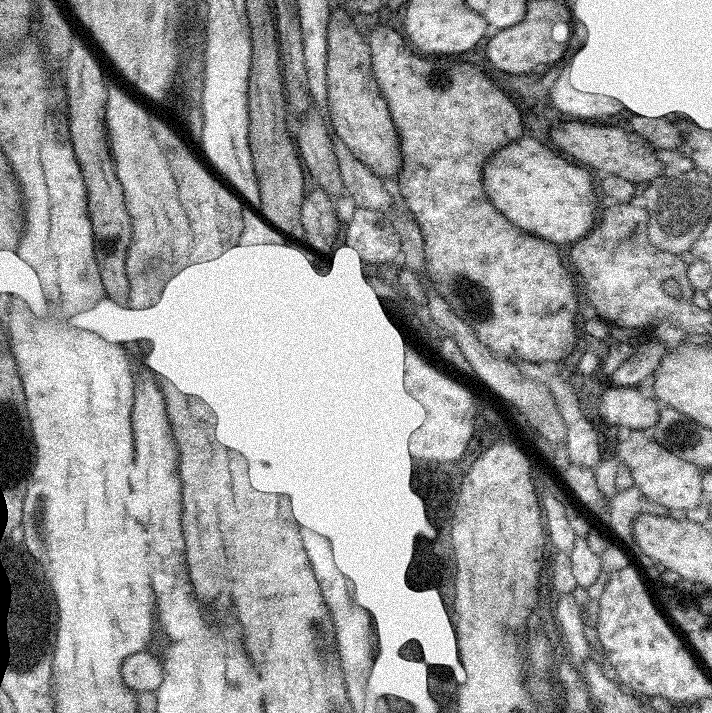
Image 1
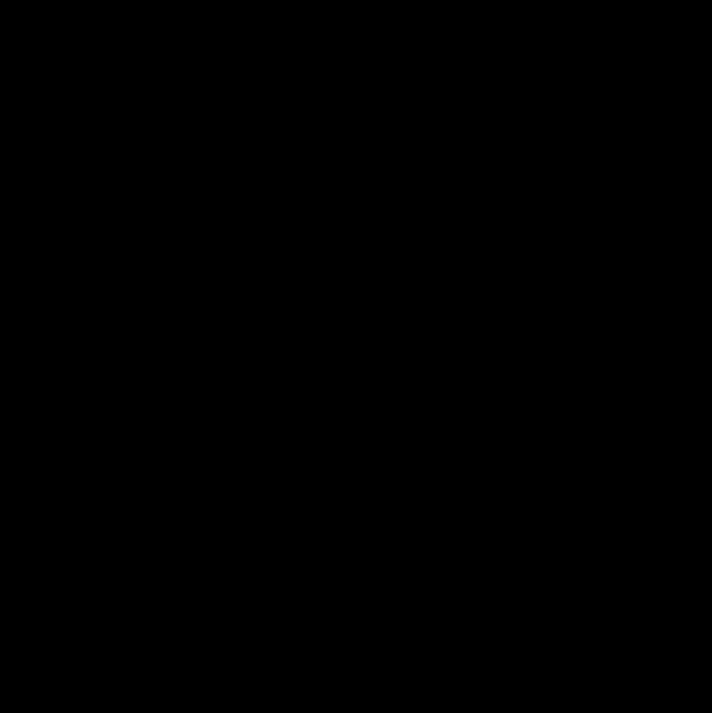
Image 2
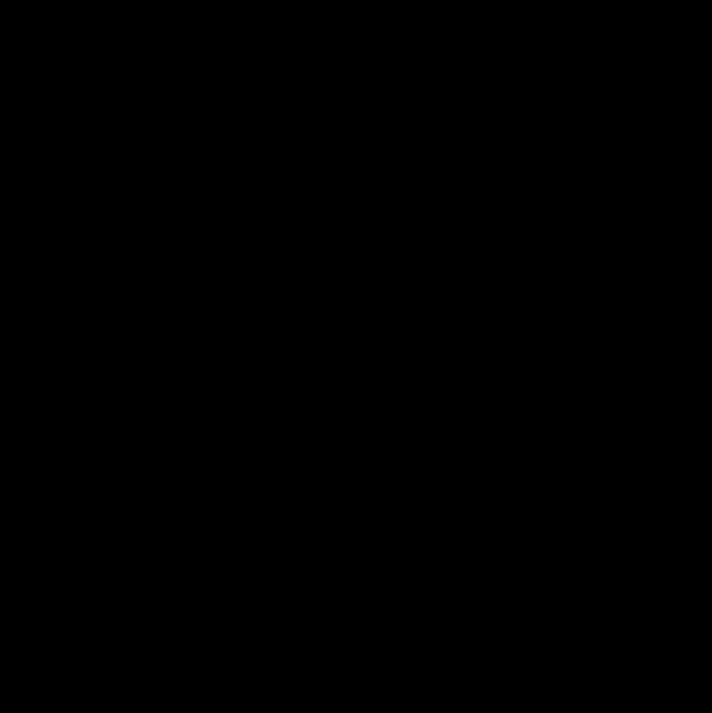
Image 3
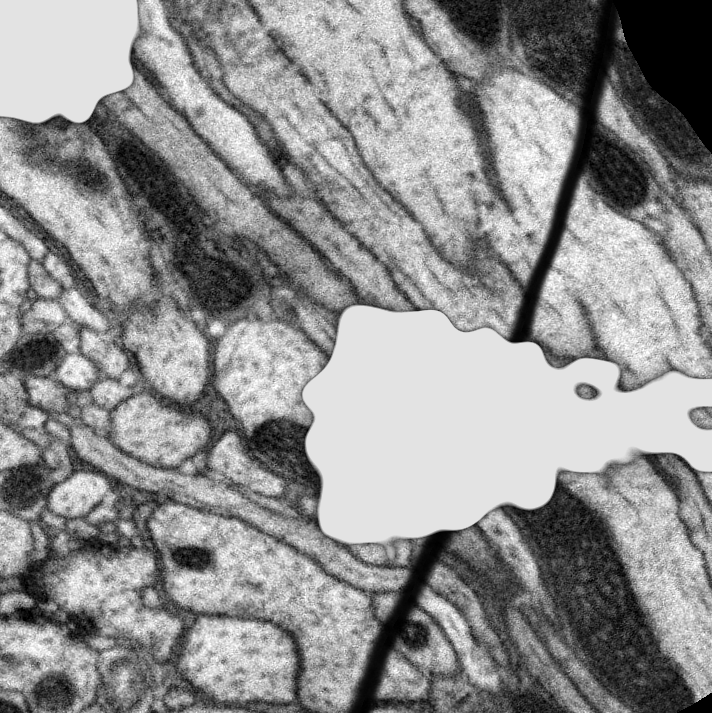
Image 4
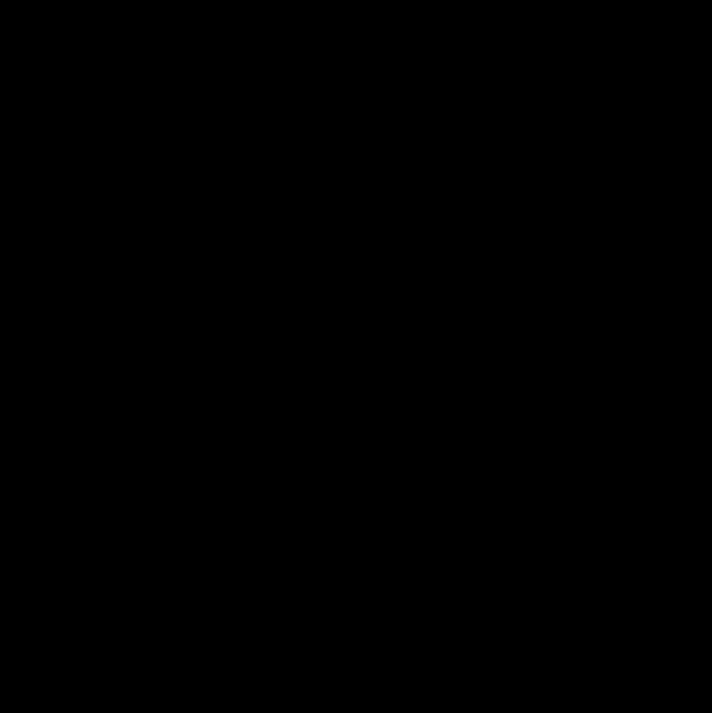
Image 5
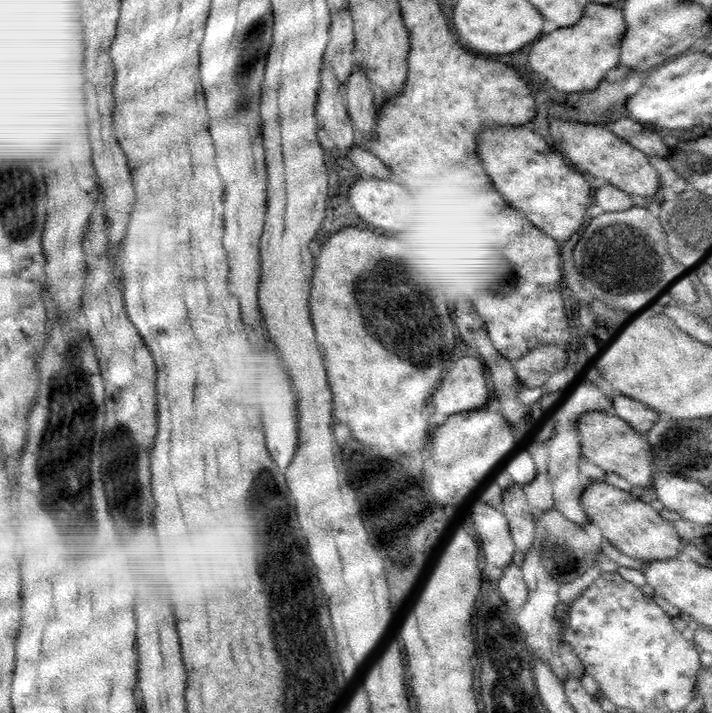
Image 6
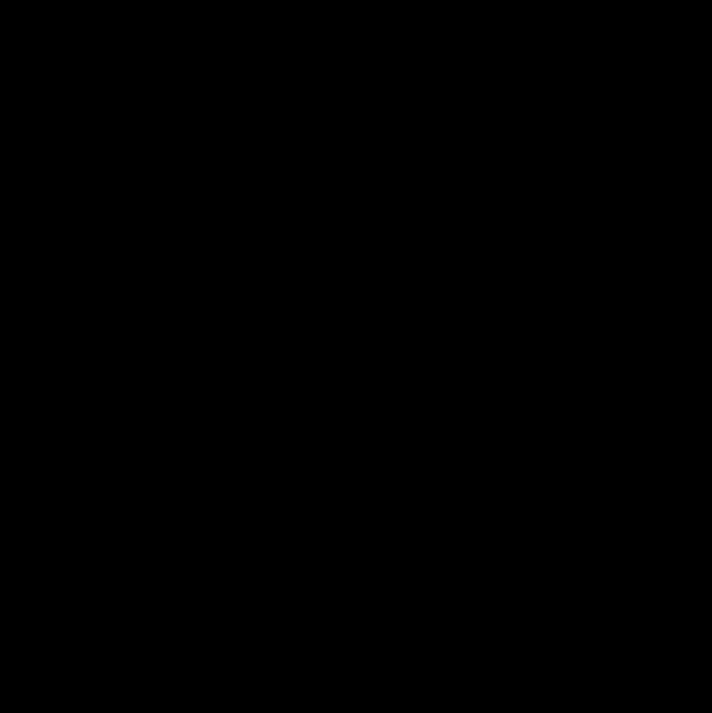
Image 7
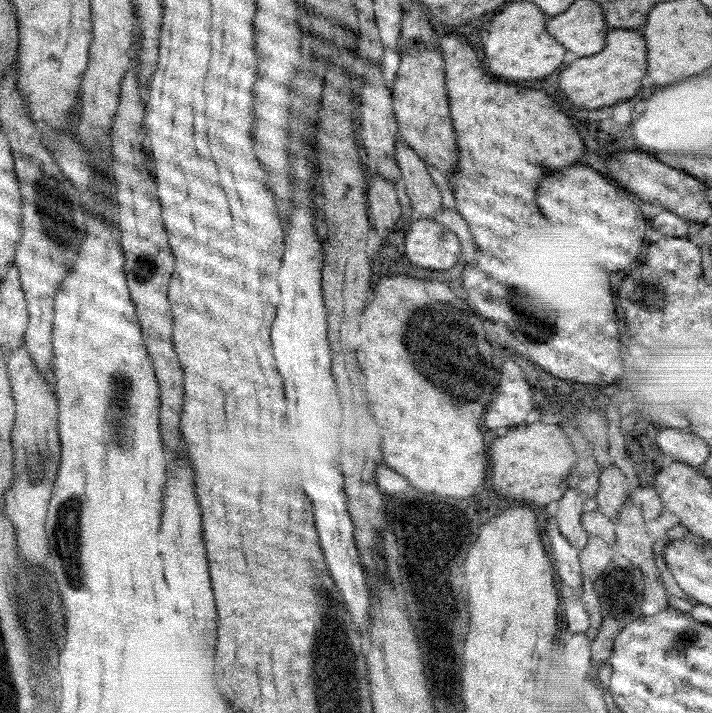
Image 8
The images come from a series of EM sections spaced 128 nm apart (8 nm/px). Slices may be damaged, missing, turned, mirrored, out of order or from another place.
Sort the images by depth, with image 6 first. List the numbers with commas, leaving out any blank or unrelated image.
6, 8, 1, 4

